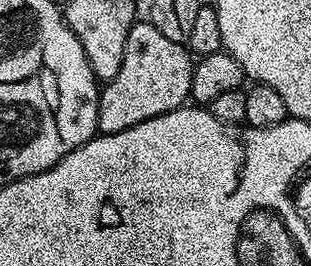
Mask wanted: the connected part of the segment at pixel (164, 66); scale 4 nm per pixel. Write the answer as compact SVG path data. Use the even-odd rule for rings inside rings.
M148 21L133 24L127 33L127 49L119 73L104 84L97 104L97 129L102 135L114 135L131 125L139 125L151 117L166 115L177 107L186 106L190 98L191 77L195 59L188 46L163 37L159 29Z

